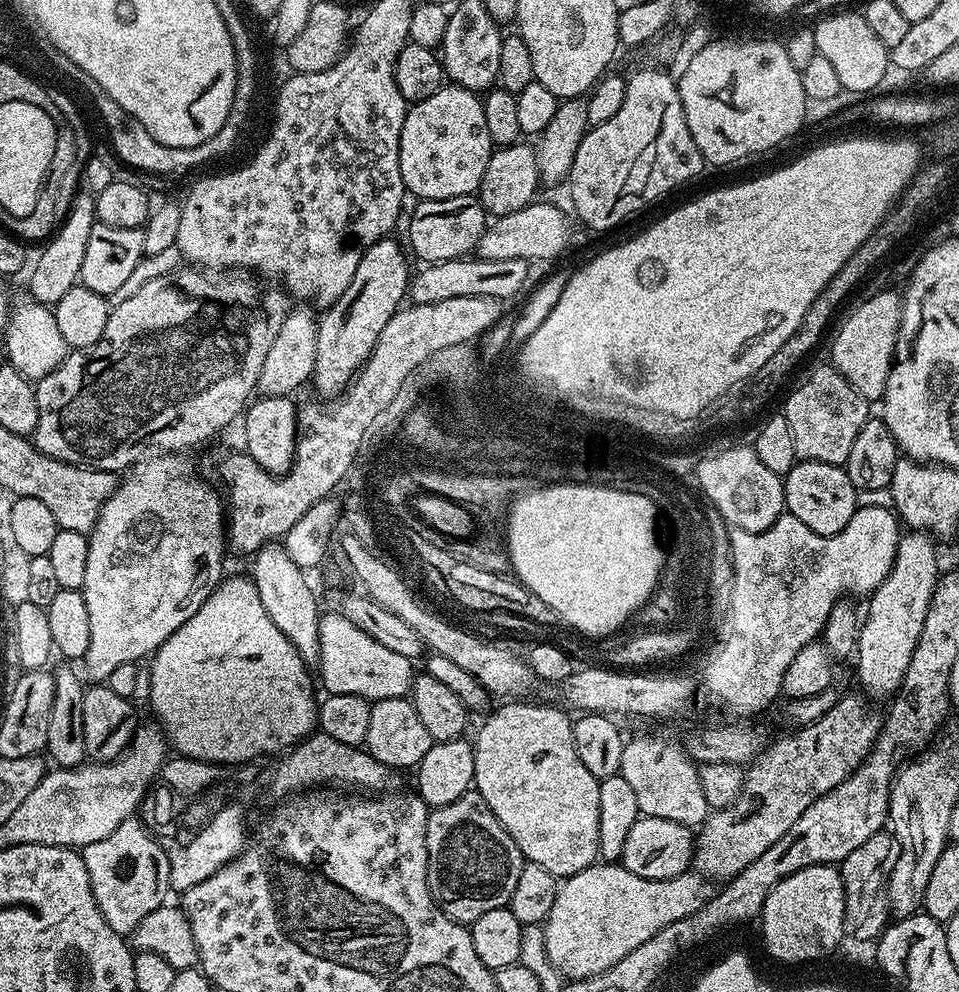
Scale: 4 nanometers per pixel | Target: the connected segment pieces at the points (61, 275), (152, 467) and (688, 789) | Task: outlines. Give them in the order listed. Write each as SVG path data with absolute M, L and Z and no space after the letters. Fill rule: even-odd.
M88 192L77 193L72 200L71 210L67 218L59 228L52 233L50 239L43 245L40 257L31 265L27 273L27 291L32 293L33 298L45 306L54 306L66 294L66 290L77 287L80 271L82 270L82 257L86 254L86 242L90 238L90 230L97 221L95 210L95 197Z
M174 452L153 454L145 459L139 460L123 473L122 479L117 483L114 494L110 494L108 501L102 506L98 514L98 522L93 526L88 536L88 553L86 554L86 582L82 589L84 601L86 602L86 615L90 617L90 646L86 650L82 661L82 667L88 671L87 679L92 682L107 681L108 675L118 666L123 664L136 664L140 659L151 657L157 652L197 610L206 602L209 594L215 590L220 583L224 572L224 548L226 552L226 504L220 496L204 480L196 477L196 468L187 460L187 455Z
M636 736L625 743L622 766L618 773L634 789L638 806L645 816L666 818L695 829L710 815L706 794L702 794L700 768L683 747L671 744L660 736Z

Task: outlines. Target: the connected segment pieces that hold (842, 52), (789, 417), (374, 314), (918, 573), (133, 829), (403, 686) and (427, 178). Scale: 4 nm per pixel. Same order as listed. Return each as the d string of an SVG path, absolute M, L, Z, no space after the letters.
M836 10L817 19L814 24L814 42L818 55L832 63L845 93L872 94L890 73L890 49L882 46L882 41L874 35L874 30L870 30L864 15L854 11Z
M834 367L816 368L788 396L782 408L786 422L790 422L790 434L794 437L797 461L813 460L827 464L844 465L850 458L850 449L858 430L870 419L869 401L865 400L842 373Z
M396 238L374 242L374 246L362 254L362 262L358 262L358 270L354 270L350 286L342 290L342 298L335 300L319 317L311 383L316 384L317 390L324 395L321 397L335 398L348 391L356 373L370 358L378 342L378 334L382 334L386 322L390 322L405 303L410 283L409 257L402 244L401 248Z
M905 531L900 537L890 574L882 586L875 588L872 595L867 597L868 613L862 616L854 661L856 676L861 684L859 687L869 697L895 696L902 686L902 678L906 678L910 658L914 658L914 646L918 646L918 638L922 634L922 622L926 622L926 610L942 572L942 567L936 561L935 543L937 541L929 533Z
M139 819L124 820L122 826L106 834L106 838L98 838L98 842L87 844L82 849L82 855L98 910L102 910L102 918L106 918L110 930L119 936L131 937L138 922L165 903L164 895L170 892L170 857Z
M340 610L325 611L321 615L318 642L320 643L318 678L324 682L325 693L354 694L369 702L399 696L407 697L411 693L414 679L413 661L376 642L370 634L359 629Z
M449 83L439 88L430 98L419 100L409 107L406 118L402 122L398 162L402 170L402 182L409 193L416 195L417 201L441 200L442 198L458 198L479 193L482 174L486 174L486 166L490 162L494 145L490 138L490 130L486 130L486 114L483 99L477 93Z

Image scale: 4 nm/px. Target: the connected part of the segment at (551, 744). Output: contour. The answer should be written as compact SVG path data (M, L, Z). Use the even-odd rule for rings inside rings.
M504 702L497 712L492 712L484 720L484 725L476 732L474 739L474 788L479 792L486 806L502 822L506 834L514 838L514 846L524 855L525 861L530 864L542 866L542 870L550 870L558 878L567 878L586 870L592 864L597 863L600 851L598 850L598 786L600 781L582 766L582 758L578 758L578 750L574 750L574 720L567 711L559 712L556 708L547 708L544 704L520 704L524 702Z

